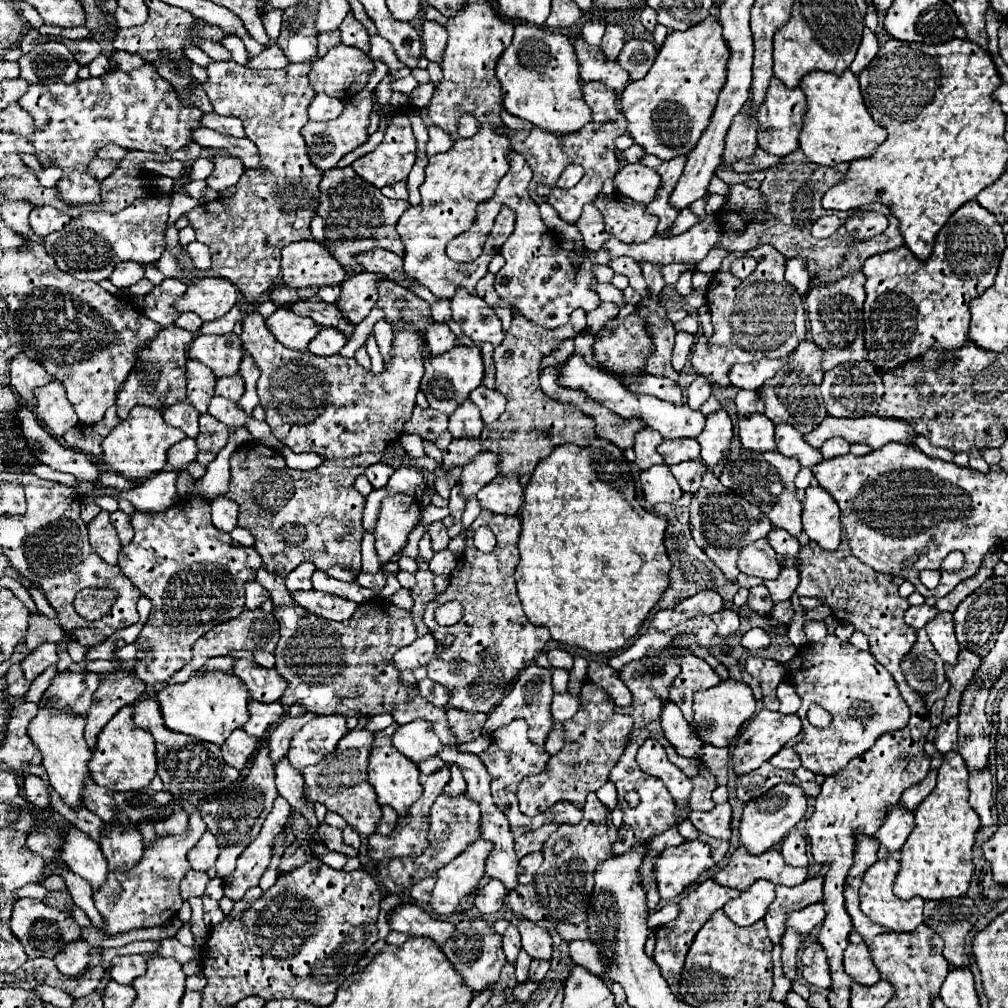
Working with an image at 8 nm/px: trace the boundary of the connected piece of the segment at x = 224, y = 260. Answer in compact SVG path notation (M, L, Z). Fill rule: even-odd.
M221 61L211 63L209 83L205 83L205 91L211 99L213 109L219 115L233 115L241 119L245 127L247 139L251 139L261 157L261 171L249 171L241 175L237 183L237 191L231 197L219 197L209 203L201 203L193 211L189 211L189 223L193 225L197 233L197 241L209 245L213 253L213 273L229 279L233 285L239 287L243 293L243 299L253 305L259 301L259 297L271 289L271 285L279 277L279 259L281 249L293 241L311 239L309 223L319 207L319 183L321 183L321 171L311 163L311 157L307 155L305 139L301 135L301 127L309 121L307 107L311 99L315 97L313 87L309 85L308 73L311 70L311 62L289 63L283 69L263 69L255 71L249 67L243 67L235 61Z

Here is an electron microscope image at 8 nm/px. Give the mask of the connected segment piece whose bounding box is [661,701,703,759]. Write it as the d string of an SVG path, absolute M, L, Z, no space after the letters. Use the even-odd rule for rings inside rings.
M667 701L663 705L663 735L669 739L669 743L675 747L675 751L683 757L699 759L703 755L703 743L693 735L689 723L683 719L679 707L673 701Z

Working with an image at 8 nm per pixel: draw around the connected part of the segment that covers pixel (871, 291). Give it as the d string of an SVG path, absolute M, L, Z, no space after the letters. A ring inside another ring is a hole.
M969 201L959 207L951 219L937 233L933 253L927 261L915 259L915 255L903 245L895 251L887 251L881 255L873 255L861 267L865 275L865 347L867 361L875 363L877 371L889 371L907 363L907 359L921 359L929 349L959 349L967 343L967 327L969 327L969 303L987 291L997 275L999 259L1005 249L1005 233L999 227L995 215L983 209L977 201Z

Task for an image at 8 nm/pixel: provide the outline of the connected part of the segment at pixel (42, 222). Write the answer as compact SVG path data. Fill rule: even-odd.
M33 207L29 215L31 229L39 237L47 237L53 231L61 231L69 223L69 219L71 217L67 213L61 213L53 207Z

